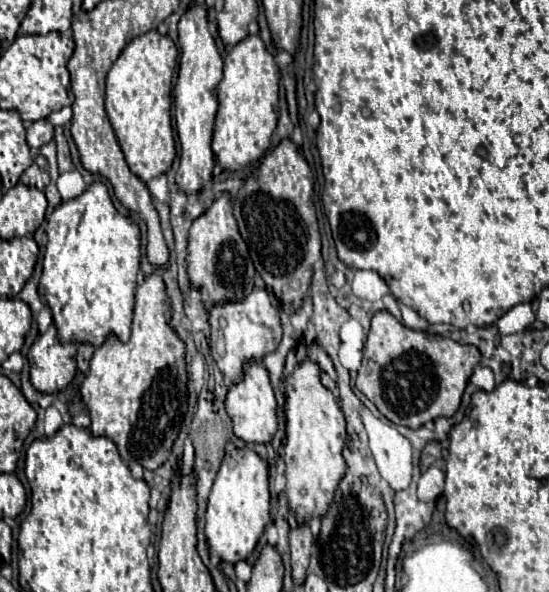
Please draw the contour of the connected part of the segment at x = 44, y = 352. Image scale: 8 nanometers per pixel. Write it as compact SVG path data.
M55 327L39 335L27 353L29 379L39 393L61 393L75 377L75 343L61 343Z

